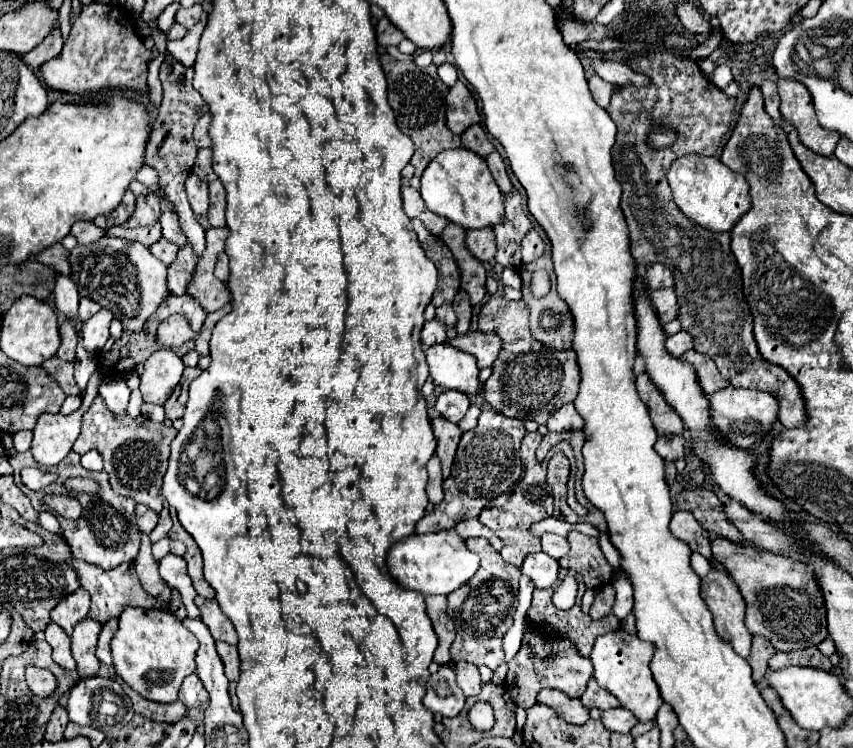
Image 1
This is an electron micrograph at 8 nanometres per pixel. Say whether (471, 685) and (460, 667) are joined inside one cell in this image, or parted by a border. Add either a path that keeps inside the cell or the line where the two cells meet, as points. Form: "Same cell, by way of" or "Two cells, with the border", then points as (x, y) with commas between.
Same cell, by way of (462, 677)

